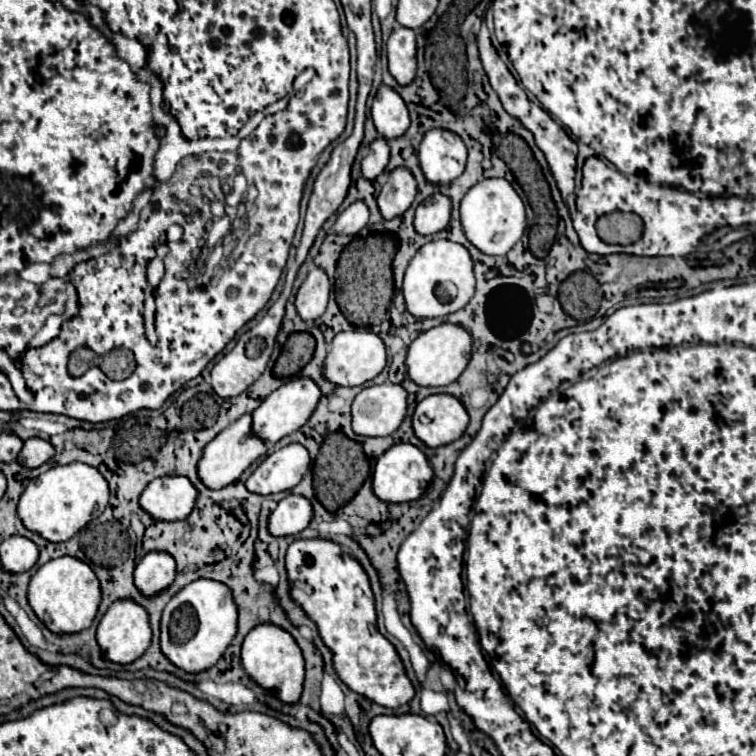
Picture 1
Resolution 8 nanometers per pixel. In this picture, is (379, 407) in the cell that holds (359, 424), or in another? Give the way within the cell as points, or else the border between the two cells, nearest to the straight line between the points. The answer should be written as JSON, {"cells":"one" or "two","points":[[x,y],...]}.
{"cells":"one","points":[[374,420]]}

